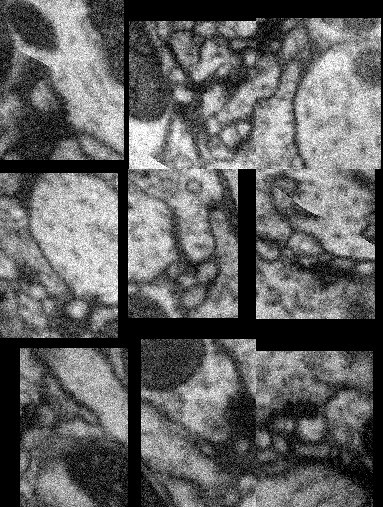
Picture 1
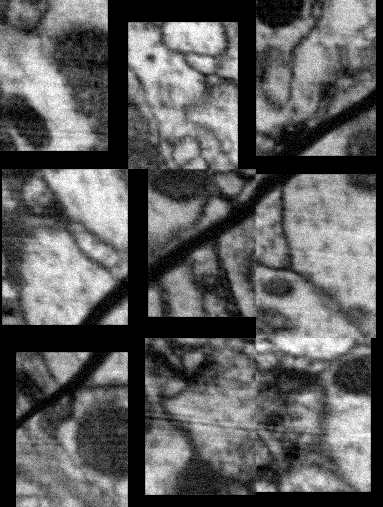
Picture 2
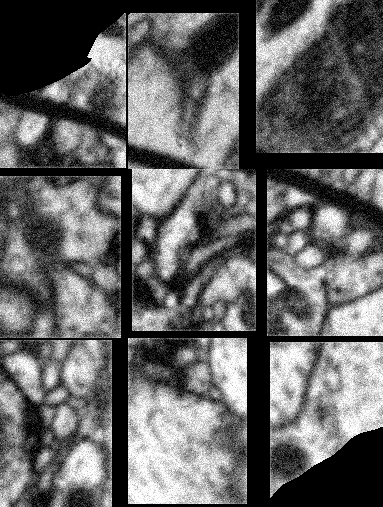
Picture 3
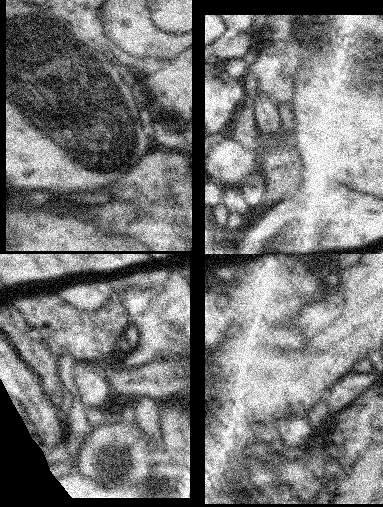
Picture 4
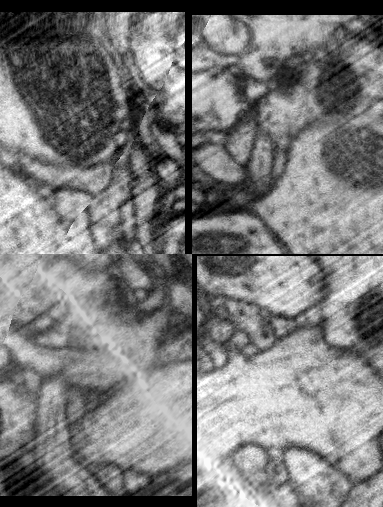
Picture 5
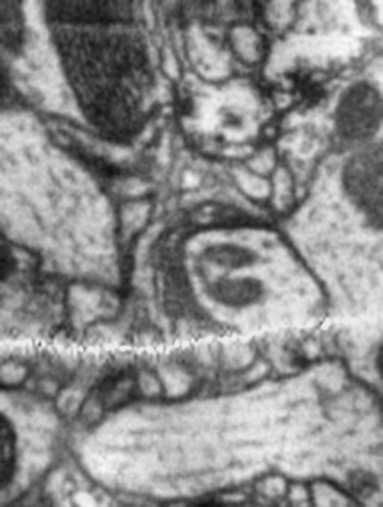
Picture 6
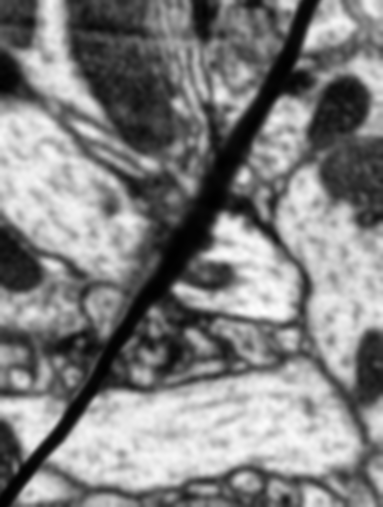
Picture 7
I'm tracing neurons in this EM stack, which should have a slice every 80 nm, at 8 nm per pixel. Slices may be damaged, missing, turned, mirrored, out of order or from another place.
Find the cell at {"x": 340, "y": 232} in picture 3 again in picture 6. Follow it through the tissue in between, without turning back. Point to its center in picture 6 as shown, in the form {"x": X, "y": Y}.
{"x": 257, "y": 188}

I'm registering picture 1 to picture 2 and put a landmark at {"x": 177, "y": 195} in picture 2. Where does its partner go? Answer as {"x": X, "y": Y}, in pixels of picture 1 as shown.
{"x": 137, "y": 114}

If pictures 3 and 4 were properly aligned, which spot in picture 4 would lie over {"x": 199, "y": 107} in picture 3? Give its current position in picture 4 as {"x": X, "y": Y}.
{"x": 47, "y": 200}

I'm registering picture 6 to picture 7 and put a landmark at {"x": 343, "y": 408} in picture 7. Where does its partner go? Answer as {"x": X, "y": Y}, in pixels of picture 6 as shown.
{"x": 360, "y": 413}

